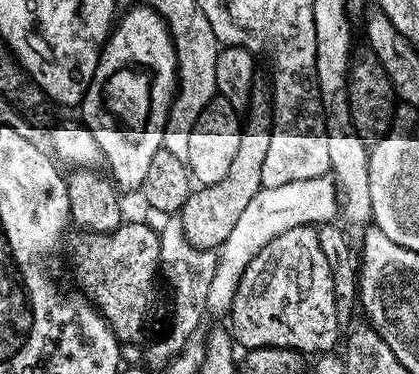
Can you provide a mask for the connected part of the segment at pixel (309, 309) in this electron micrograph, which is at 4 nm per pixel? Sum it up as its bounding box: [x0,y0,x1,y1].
[227,227,337,354]

